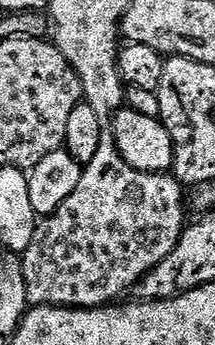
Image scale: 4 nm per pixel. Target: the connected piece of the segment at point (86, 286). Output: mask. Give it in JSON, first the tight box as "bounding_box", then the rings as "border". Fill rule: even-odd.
{"bounding_box":[20,134,188,307],"border":[[[103,134],[100,149],[96,149],[96,157],[92,157],[92,161],[82,168],[80,185],[76,185],[76,193],[72,193],[72,197],[68,197],[68,201],[64,201],[64,205],[60,205],[60,209],[56,209],[56,213],[45,216],[35,226],[32,233],[32,245],[28,245],[28,249],[21,252],[20,258],[22,260],[22,272],[24,273],[27,304],[35,307],[48,307],[51,305],[59,307],[101,307],[113,304],[115,300],[123,296],[120,294],[133,289],[148,272],[154,269],[156,265],[160,265],[160,261],[164,261],[164,257],[168,257],[168,253],[172,253],[172,249],[176,249],[176,245],[182,236],[182,229],[188,223],[186,203],[182,200],[182,191],[184,191],[183,184],[179,183],[173,174],[141,171],[130,165],[114,144],[113,134]]]}

